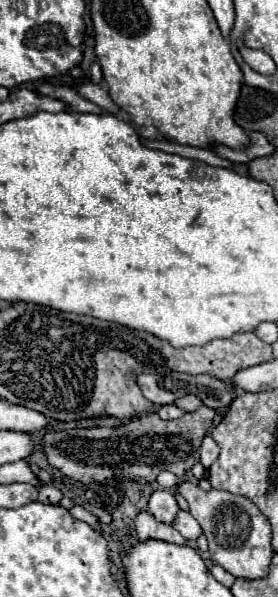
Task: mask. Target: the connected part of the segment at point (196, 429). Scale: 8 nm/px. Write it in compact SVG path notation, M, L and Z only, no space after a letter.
M202 404L196 412L186 412L182 418L168 422L160 420L154 412L142 418L132 418L128 424L116 428L104 426L46 432L44 452L54 468L58 468L64 476L84 484L102 482L116 476L150 484L162 470L170 470L182 478L200 460L200 444L210 432L214 416L216 412Z

